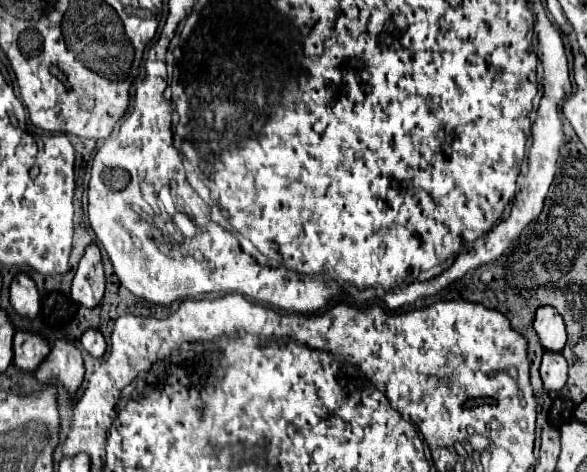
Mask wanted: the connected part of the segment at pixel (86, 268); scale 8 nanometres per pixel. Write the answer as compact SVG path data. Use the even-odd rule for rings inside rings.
M89 245L73 277L71 299L87 309L95 309L105 293L105 271L97 245Z

